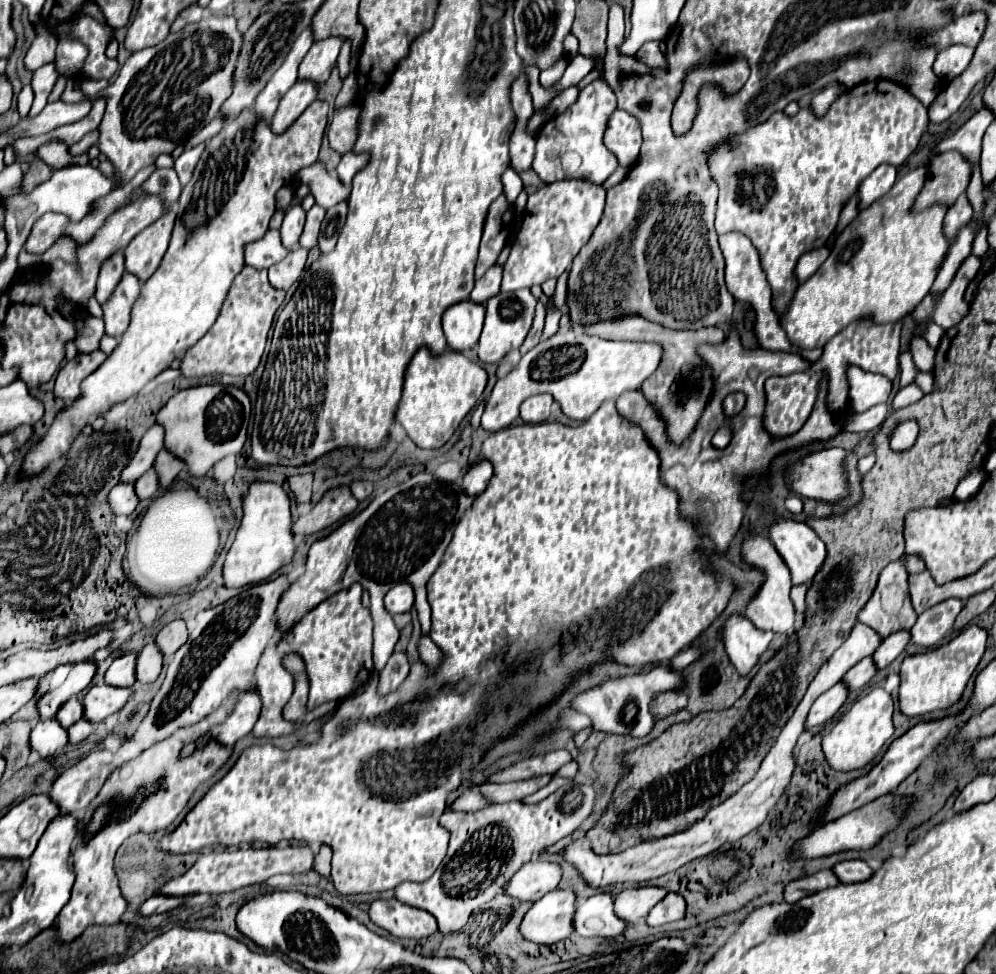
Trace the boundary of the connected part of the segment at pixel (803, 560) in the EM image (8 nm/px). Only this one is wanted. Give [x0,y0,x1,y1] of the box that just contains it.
[770,516,826,584]

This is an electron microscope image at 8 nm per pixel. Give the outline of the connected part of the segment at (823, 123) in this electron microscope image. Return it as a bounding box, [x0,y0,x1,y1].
[708,80,928,314]

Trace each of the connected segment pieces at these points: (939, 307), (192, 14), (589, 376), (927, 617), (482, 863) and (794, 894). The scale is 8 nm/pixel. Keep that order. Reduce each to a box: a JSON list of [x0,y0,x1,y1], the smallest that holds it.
[[912,254,980,328],[172,4,204,30],[480,332,664,432],[912,598,964,646],[394,786,594,932],[784,870,840,902]]

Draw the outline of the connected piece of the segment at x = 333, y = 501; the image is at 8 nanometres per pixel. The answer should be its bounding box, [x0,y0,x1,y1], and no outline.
[294,486,358,534]

